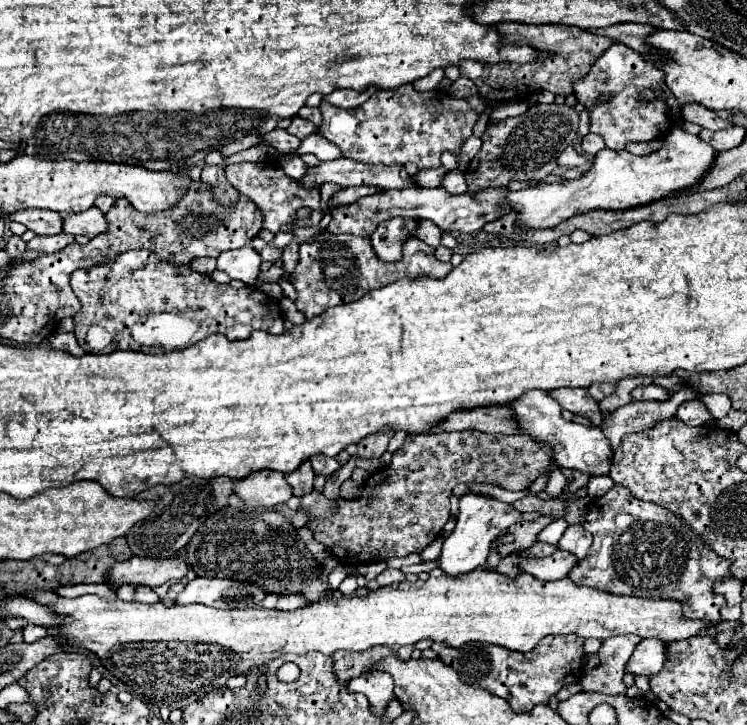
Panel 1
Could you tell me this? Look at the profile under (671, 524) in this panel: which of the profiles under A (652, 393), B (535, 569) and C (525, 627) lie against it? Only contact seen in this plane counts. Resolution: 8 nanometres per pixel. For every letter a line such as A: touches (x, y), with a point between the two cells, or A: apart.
A: apart
B: touches (572, 567)
C: touches (641, 597)

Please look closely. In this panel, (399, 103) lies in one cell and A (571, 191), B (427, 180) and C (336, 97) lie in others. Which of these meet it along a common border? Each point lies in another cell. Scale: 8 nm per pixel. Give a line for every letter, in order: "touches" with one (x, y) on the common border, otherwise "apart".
A: apart
B: touches (430, 168)
C: touches (352, 107)

